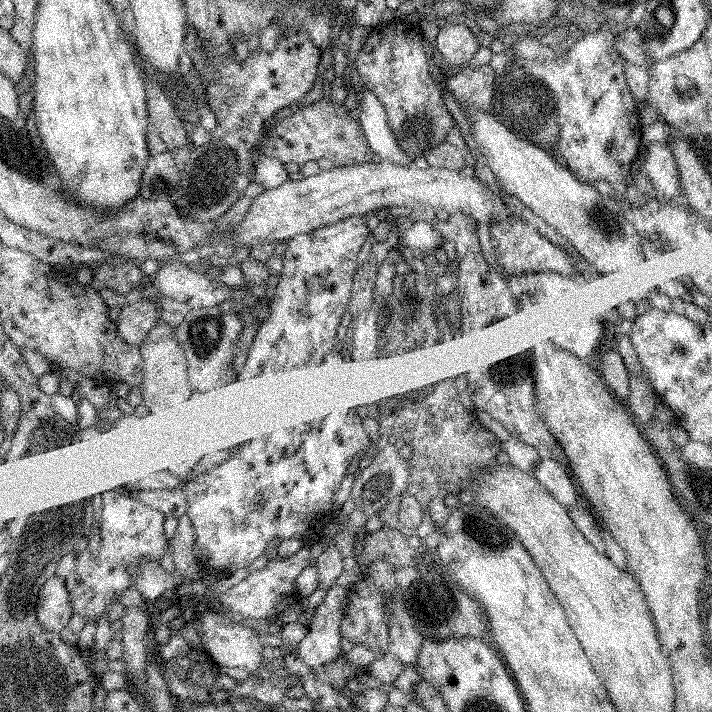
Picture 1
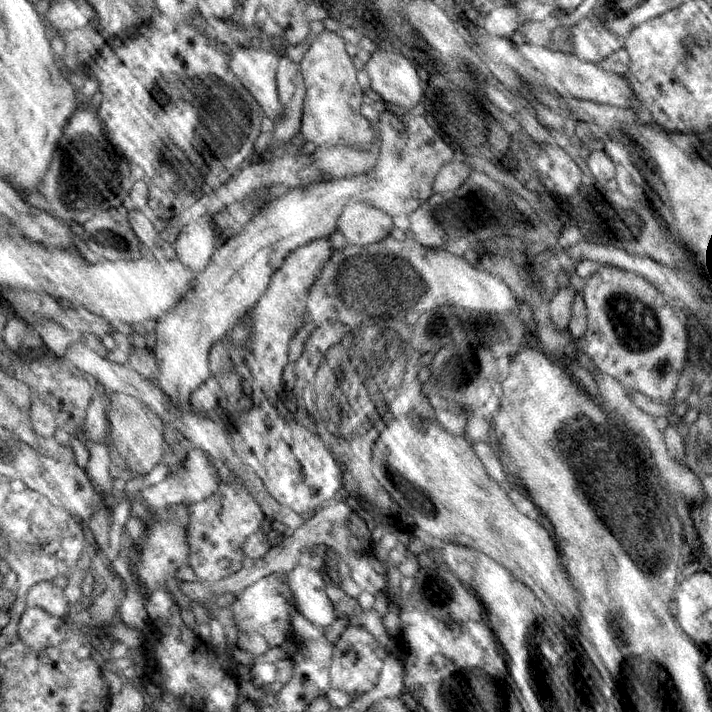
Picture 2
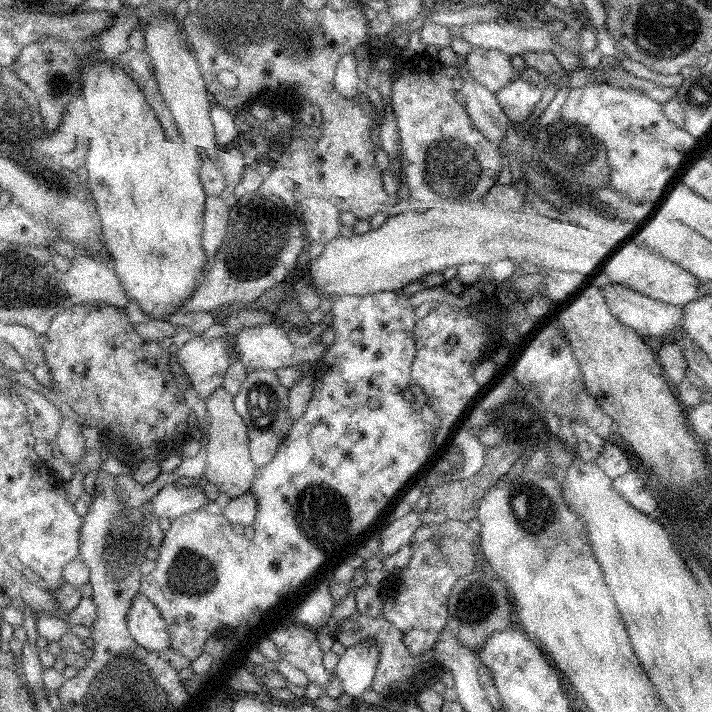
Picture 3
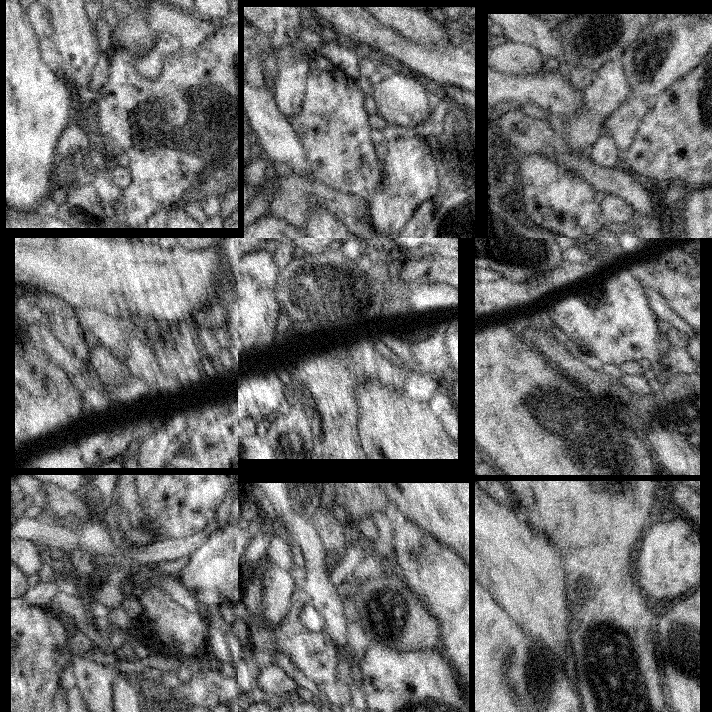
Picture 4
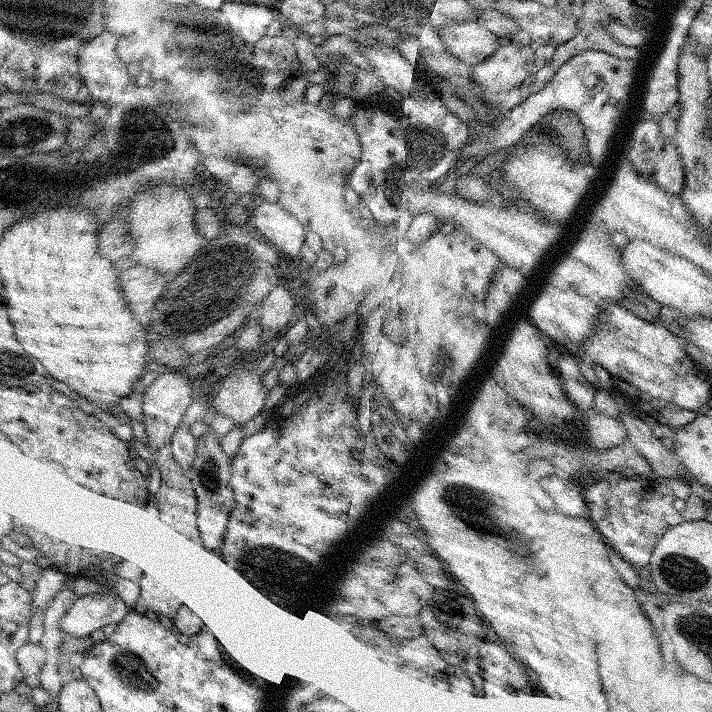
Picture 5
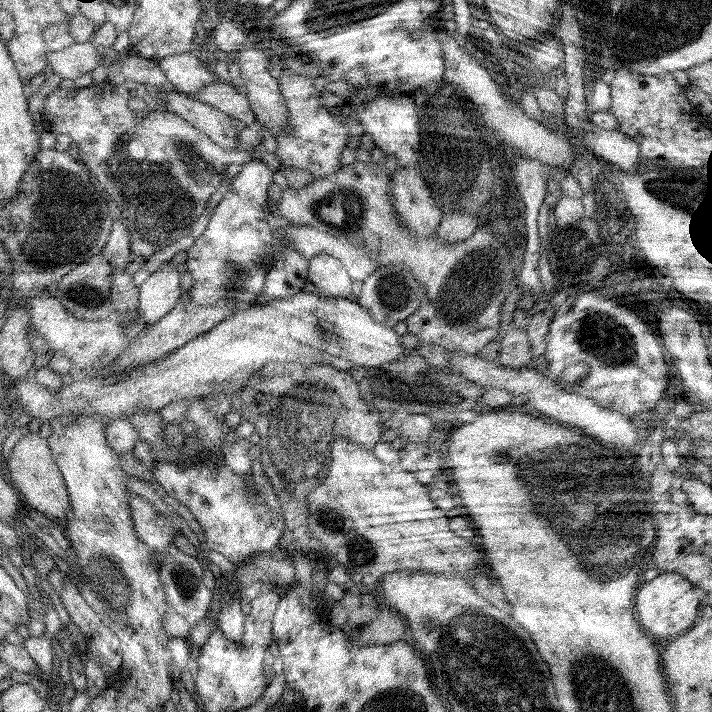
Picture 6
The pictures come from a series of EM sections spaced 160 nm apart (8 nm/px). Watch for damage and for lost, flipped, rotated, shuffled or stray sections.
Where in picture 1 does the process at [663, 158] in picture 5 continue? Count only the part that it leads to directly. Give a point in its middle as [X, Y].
[659, 164]

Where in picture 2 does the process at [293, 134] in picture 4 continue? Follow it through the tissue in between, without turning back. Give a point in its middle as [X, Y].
[259, 69]

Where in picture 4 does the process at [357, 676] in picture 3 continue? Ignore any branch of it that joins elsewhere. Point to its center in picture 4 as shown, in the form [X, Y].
[278, 582]

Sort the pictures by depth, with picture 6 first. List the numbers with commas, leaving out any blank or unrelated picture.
6, 2, 4, 1, 3, 5

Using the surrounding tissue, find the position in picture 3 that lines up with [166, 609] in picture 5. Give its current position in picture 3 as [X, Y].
[230, 498]

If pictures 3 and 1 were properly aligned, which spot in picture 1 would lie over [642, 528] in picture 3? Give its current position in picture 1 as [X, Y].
[609, 573]

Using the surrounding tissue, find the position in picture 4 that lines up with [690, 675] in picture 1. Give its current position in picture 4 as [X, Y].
[606, 607]

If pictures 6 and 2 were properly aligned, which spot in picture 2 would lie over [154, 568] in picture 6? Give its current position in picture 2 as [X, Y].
[211, 519]

